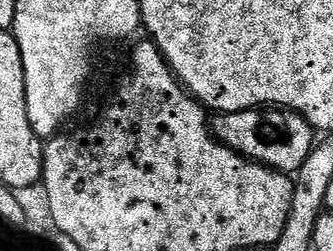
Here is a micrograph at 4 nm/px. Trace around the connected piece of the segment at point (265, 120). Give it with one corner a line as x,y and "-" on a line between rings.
277,107
217,114
212,121
212,132
217,140
242,157
248,157
259,165
266,165
269,169
277,169
279,173
287,175
297,174
298,169
304,167
316,144
315,129
299,113

